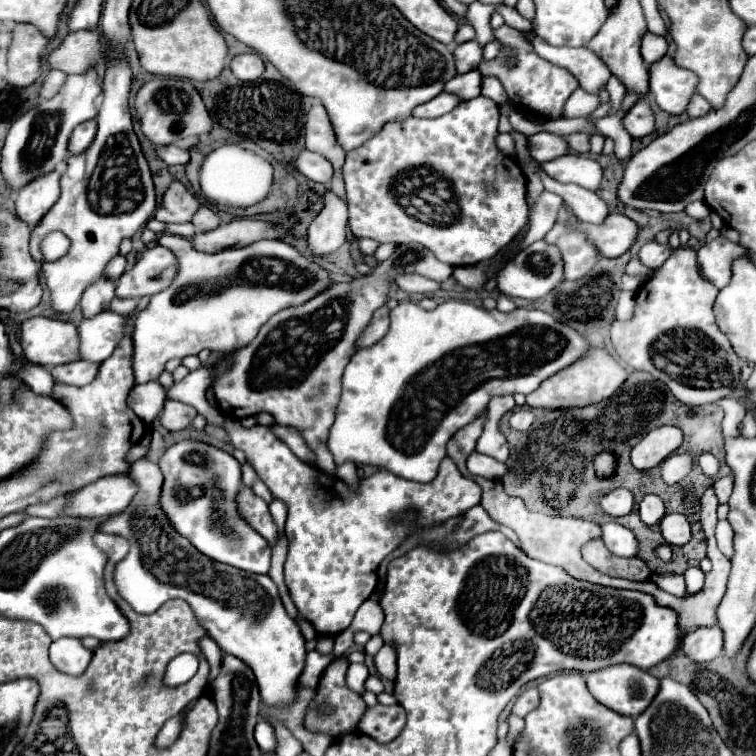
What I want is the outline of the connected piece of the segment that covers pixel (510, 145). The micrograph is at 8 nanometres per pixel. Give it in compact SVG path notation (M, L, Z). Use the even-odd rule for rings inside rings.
M499 133L495 138L495 144L503 154L514 155L515 143L510 133Z

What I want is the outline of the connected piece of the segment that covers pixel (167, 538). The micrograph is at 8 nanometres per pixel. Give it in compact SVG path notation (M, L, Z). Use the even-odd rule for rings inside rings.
M137 460L131 464L129 474L137 484L135 498L127 510L99 522L99 532L119 534L131 544L127 558L117 562L113 574L119 596L139 614L151 614L171 598L185 600L219 648L251 666L265 704L287 706L293 702L295 682L305 662L305 640L295 620L287 616L273 580L215 562L173 530L159 506L163 476L155 462Z

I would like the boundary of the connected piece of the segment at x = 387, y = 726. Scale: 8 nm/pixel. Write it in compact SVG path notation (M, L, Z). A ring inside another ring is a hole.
M369 706L359 722L359 730L379 744L389 744L405 726L405 710L401 706Z

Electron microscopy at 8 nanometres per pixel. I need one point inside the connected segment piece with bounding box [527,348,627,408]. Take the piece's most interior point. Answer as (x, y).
(596, 376)

